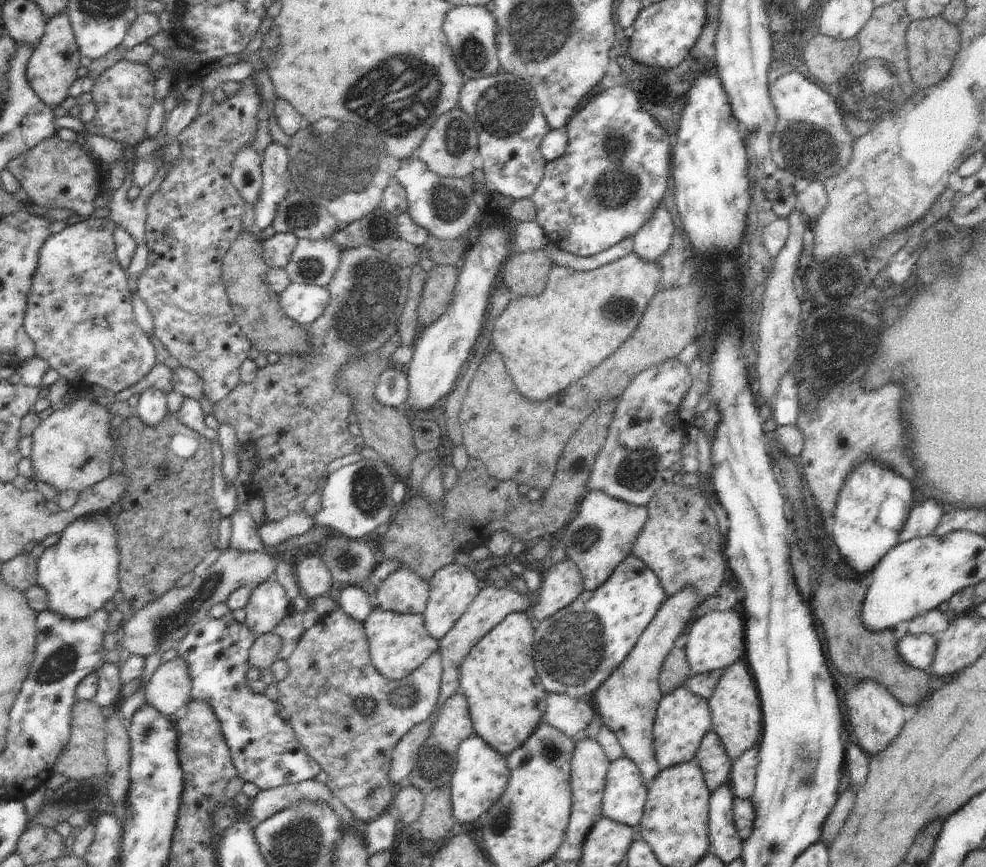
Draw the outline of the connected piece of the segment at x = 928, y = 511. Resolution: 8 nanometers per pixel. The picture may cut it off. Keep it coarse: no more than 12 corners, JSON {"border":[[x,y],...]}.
{"border":[[935,498],[912,508],[898,544],[934,533],[943,512]]}

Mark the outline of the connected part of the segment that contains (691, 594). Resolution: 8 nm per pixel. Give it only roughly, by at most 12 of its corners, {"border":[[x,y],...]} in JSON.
{"border":[[666,597],[630,654],[593,692],[638,765],[661,771],[653,724],[662,665],[703,597]]}

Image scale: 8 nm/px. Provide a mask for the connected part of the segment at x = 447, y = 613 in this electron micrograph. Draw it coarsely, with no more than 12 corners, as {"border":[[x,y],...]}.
{"border":[[465,565],[429,580],[425,627],[440,640],[483,587]]}

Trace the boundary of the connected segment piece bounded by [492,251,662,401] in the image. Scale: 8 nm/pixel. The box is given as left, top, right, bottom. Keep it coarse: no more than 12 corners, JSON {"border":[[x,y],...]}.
{"border":[[660,262],[553,265],[493,326],[518,393],[548,400],[634,334]]}

